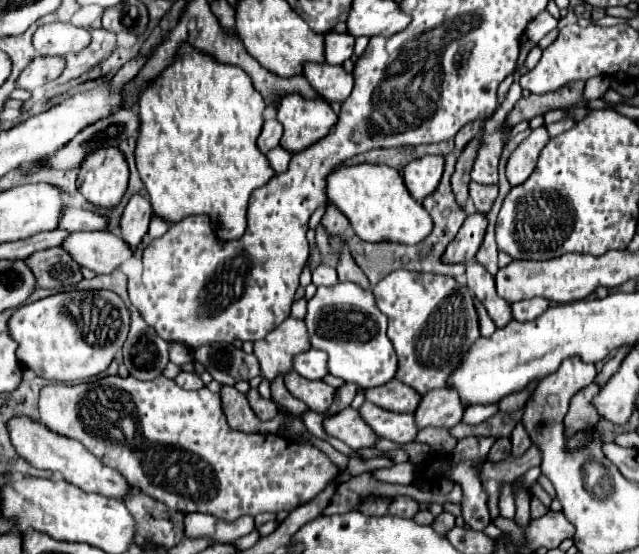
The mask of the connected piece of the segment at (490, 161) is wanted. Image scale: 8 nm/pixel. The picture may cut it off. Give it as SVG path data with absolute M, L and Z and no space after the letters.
M514 82L504 98L504 102L498 104L498 110L490 116L490 120L484 122L480 130L480 146L478 154L474 158L472 166L472 180L478 184L498 184L498 162L504 150L504 142L508 134L512 132L512 126L506 124L506 118L514 104L522 98L522 87L518 82Z

